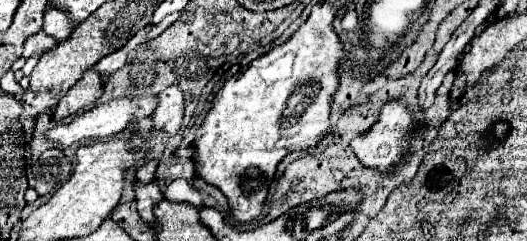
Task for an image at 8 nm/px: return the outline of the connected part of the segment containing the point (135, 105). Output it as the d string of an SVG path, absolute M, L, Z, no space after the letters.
M146 96L146 98L120 98L120 100L112 100L108 104L98 104L96 108L76 116L70 124L58 124L54 128L50 128L46 132L46 142L50 146L58 146L58 148L68 148L72 144L90 144L90 142L96 142L96 140L104 140L104 138L110 138L118 132L122 132L126 128L126 124L136 116L136 112L144 108L144 116L150 116L152 110L156 108L156 96Z

